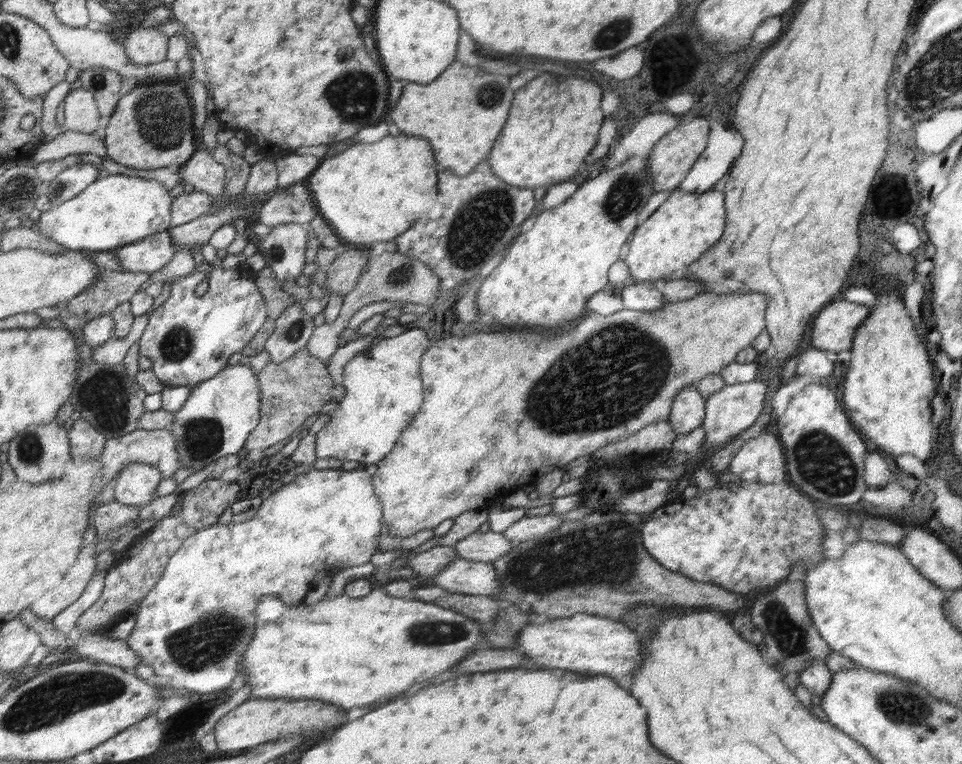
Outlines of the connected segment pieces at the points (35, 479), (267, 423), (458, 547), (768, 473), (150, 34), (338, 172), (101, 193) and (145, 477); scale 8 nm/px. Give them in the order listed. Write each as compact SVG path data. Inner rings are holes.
M50 421L43 425L28 425L8 441L4 447L6 462L10 464L16 476L28 484L42 484L56 480L64 474L68 459L71 457L70 435L62 425Z
M307 347L294 353L286 361L268 363L258 374L261 388L261 414L259 424L247 438L245 453L251 450L266 450L280 440L294 434L300 424L324 404L330 402L330 392L334 388L332 378L326 372L322 360L309 353Z
M477 531L457 541L453 547L457 556L489 563L504 556L515 544L516 541L508 540L502 533Z
M766 430L747 440L732 458L728 470L750 484L786 480L786 458L779 437Z
M134 27L129 30L123 46L130 61L145 65L167 60L170 42L156 27Z
M384 136L372 144L356 144L338 156L326 157L309 176L309 191L316 199L319 214L332 226L343 244L370 248L373 242L384 242L399 237L422 214L432 210L438 196L435 152L425 138L414 136Z
M99 176L72 200L35 215L35 228L67 249L103 251L123 247L170 228L173 197L162 182L138 176Z
M132 463L116 479L114 498L118 503L141 508L155 500L156 487L164 480L163 474L154 466Z

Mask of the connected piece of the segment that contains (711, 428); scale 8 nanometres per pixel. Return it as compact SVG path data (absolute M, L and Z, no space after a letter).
M741 382L736 384L725 384L718 392L714 392L706 399L706 416L703 418L702 427L705 430L705 445L711 448L714 445L722 444L742 432L746 432L754 425L763 411L767 386L762 382Z

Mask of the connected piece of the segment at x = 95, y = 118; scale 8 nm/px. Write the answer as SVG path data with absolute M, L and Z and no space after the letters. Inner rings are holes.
M79 85L64 97L64 118L67 130L86 134L98 129L102 120L93 94Z

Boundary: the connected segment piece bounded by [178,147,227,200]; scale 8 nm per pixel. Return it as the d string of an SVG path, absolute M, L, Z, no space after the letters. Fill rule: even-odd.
M206 148L196 151L178 171L181 182L192 184L195 191L205 192L215 200L223 196L227 186L226 167L216 161Z

